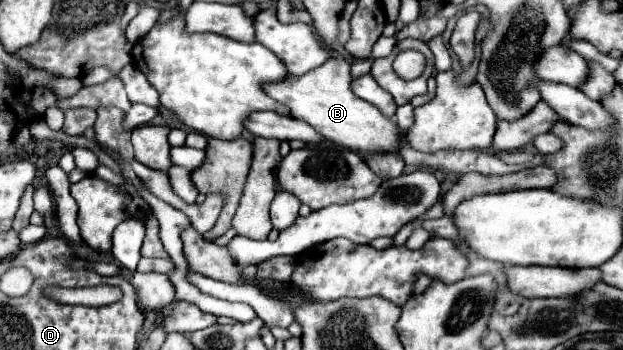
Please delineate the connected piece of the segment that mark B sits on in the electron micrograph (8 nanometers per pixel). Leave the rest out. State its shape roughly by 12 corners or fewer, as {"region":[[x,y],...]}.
{"region":[[330,58],[262,90],[326,140],[356,152],[400,148],[400,128],[354,96]]}

